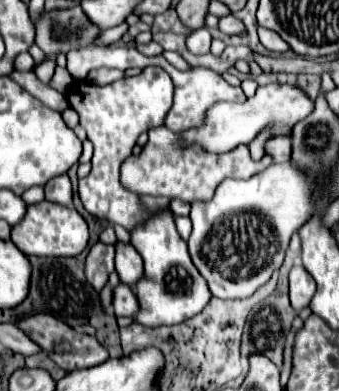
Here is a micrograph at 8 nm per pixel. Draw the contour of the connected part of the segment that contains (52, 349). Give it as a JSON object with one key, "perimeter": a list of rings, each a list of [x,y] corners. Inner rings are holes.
{"perimeter":[[[43,313],[41,315],[33,315],[33,317],[27,317],[27,319],[19,321],[17,325],[65,371],[95,367],[95,365],[99,365],[99,363],[109,359],[107,349],[95,337],[77,333],[75,329],[71,329],[69,325],[65,325],[61,319],[57,319],[53,315],[43,315]]]}

